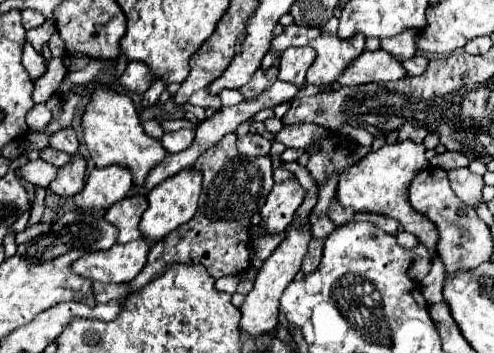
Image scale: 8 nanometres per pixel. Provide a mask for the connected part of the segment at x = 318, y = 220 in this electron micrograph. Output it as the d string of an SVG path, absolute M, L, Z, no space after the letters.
M312 215L310 221L314 221L312 233L314 233L316 239L326 239L326 237L336 229L334 223L332 223L328 217L316 217L316 215Z

